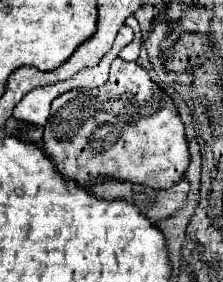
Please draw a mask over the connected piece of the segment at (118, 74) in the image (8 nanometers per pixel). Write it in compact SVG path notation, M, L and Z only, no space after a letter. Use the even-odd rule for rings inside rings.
M121 58L113 60L109 78L101 88L69 90L53 100L51 116L43 132L43 150L65 178L75 180L81 186L95 178L113 176L151 188L169 188L175 180L183 178L183 172L189 166L185 128L173 100L151 82L145 68L137 62L125 62Z

